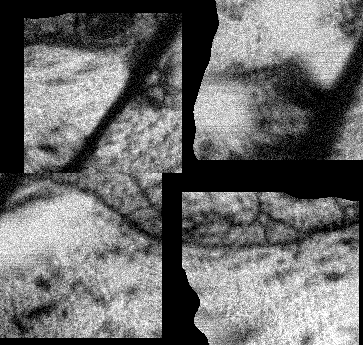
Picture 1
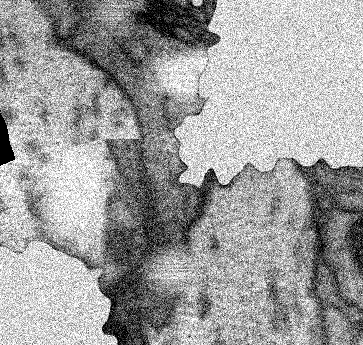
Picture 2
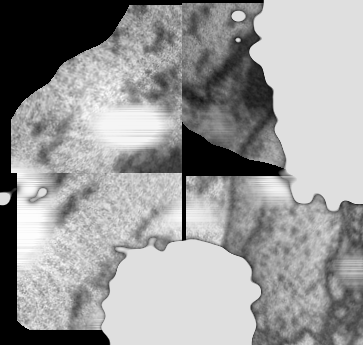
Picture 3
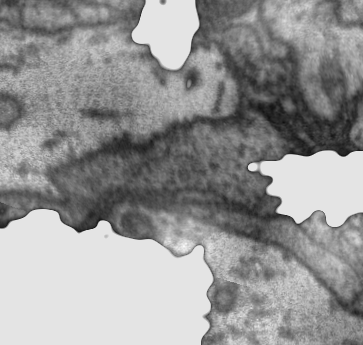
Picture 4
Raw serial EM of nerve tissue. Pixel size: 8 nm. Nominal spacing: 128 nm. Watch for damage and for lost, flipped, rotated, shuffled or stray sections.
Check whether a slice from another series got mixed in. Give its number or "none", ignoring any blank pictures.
none

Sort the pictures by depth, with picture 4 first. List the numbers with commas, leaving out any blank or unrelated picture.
4, 2, 3, 1

